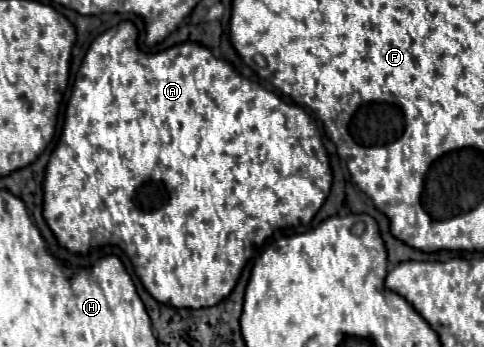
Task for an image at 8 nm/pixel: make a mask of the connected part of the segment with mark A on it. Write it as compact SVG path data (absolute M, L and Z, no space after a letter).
M126 20L106 30L92 42L74 80L72 96L66 108L64 132L46 166L44 218L52 228L58 244L70 252L88 252L102 244L118 244L132 260L144 288L158 302L174 308L204 308L218 304L234 290L248 256L254 254L254 250L264 244L276 230L308 224L324 204L330 186L332 170L318 124L302 106L288 104L278 94L268 92L260 84L240 76L230 62L216 58L206 46L198 42L184 42L168 48L166 52L146 54L138 46L138 28Z

